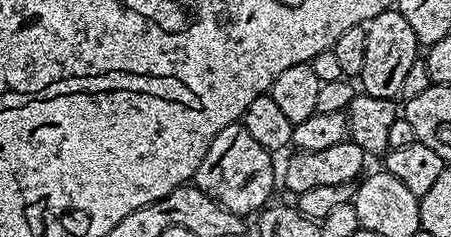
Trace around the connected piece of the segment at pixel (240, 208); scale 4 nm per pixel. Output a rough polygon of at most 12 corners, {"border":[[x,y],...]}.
{"border":[[244,123],[215,134],[195,187],[236,216],[273,192],[274,153]]}

